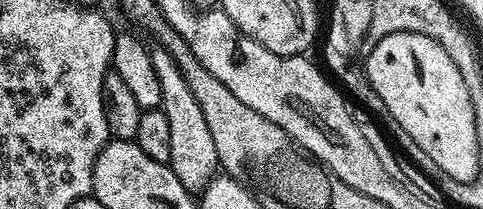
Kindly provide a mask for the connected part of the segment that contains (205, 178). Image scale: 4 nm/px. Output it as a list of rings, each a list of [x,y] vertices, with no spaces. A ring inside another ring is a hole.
[[[160,46],[152,50],[151,57],[153,69],[157,69],[157,81],[161,81],[159,107],[169,121],[170,169],[187,191],[202,193],[220,170],[217,145],[213,145],[213,136],[209,133],[209,124],[205,121],[204,114],[201,113],[201,105],[197,103],[197,97],[193,97],[193,89],[189,89],[189,81],[185,81],[175,58]]]

